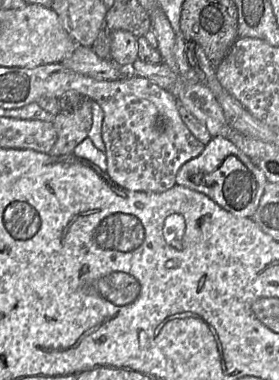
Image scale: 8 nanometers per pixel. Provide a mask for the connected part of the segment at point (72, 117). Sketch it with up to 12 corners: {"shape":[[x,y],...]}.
{"shape":[[92,101],[59,112],[49,154],[73,154],[92,126]]}

